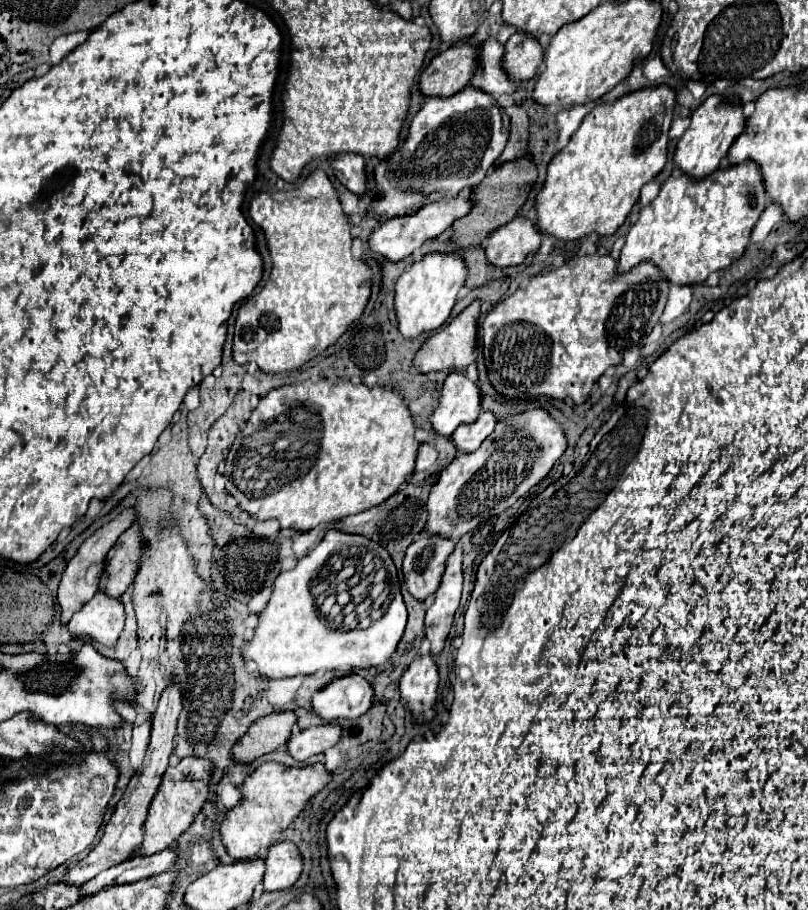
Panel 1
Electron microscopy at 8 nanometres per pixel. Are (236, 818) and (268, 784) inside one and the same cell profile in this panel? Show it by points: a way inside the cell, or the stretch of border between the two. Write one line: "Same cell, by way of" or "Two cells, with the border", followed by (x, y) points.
Same cell, by way of (263, 811)

